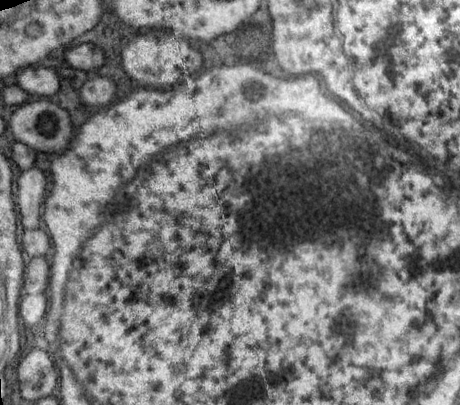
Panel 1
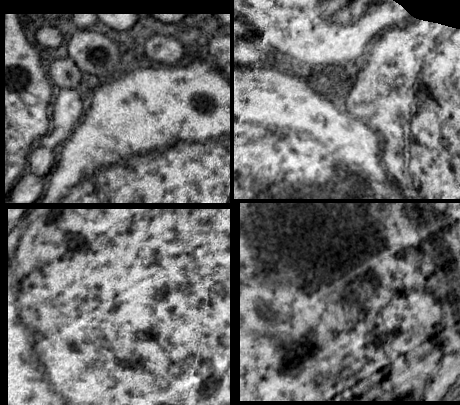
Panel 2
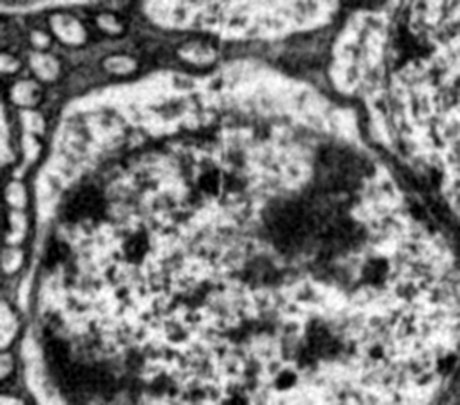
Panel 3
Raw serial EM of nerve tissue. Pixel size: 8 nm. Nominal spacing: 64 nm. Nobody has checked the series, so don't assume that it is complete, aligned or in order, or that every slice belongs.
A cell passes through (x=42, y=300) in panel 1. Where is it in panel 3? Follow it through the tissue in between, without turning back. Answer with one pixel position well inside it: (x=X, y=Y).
(x=11, y=260)

